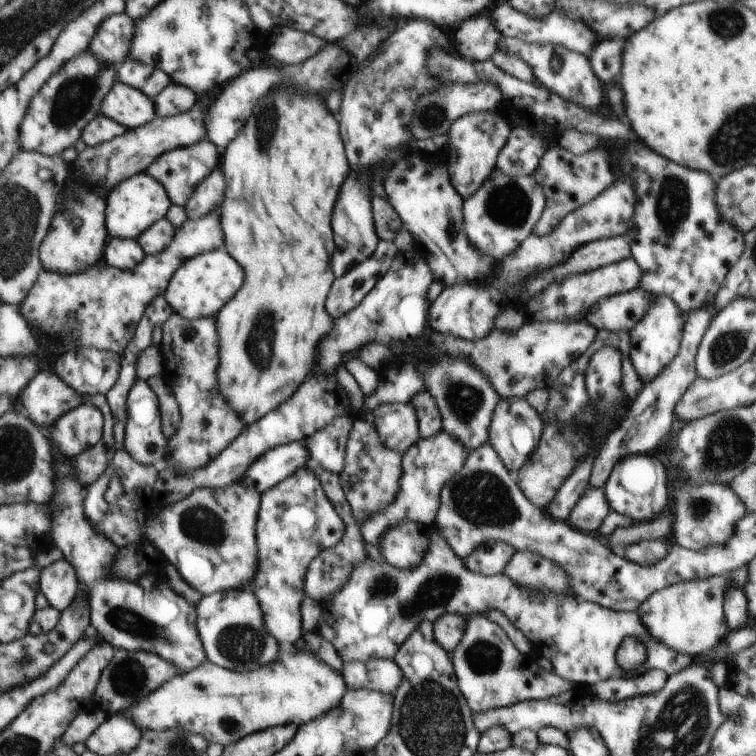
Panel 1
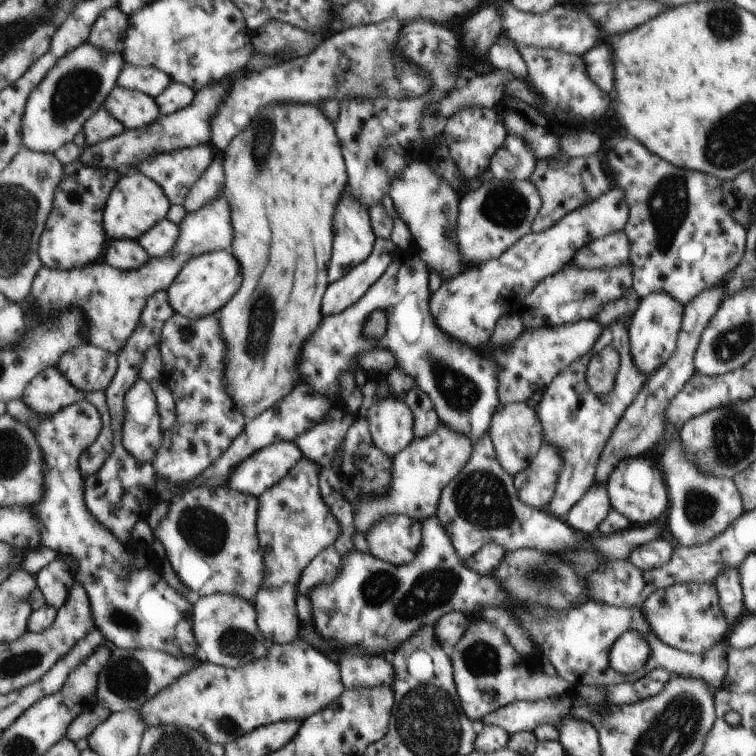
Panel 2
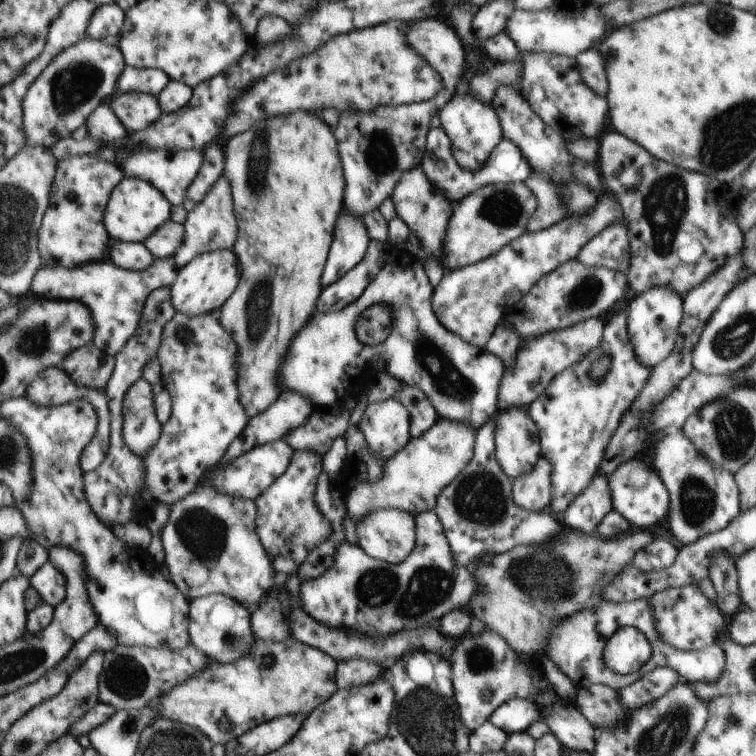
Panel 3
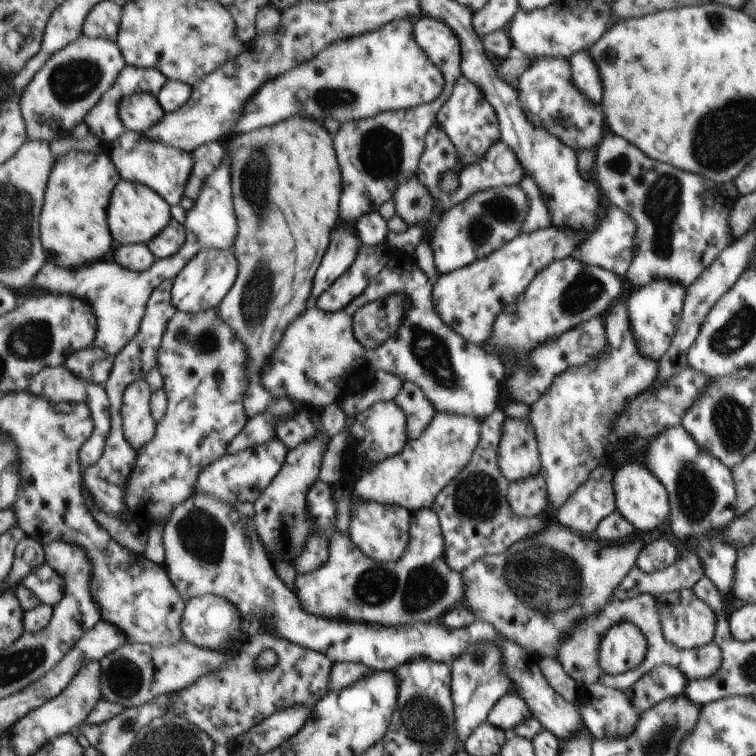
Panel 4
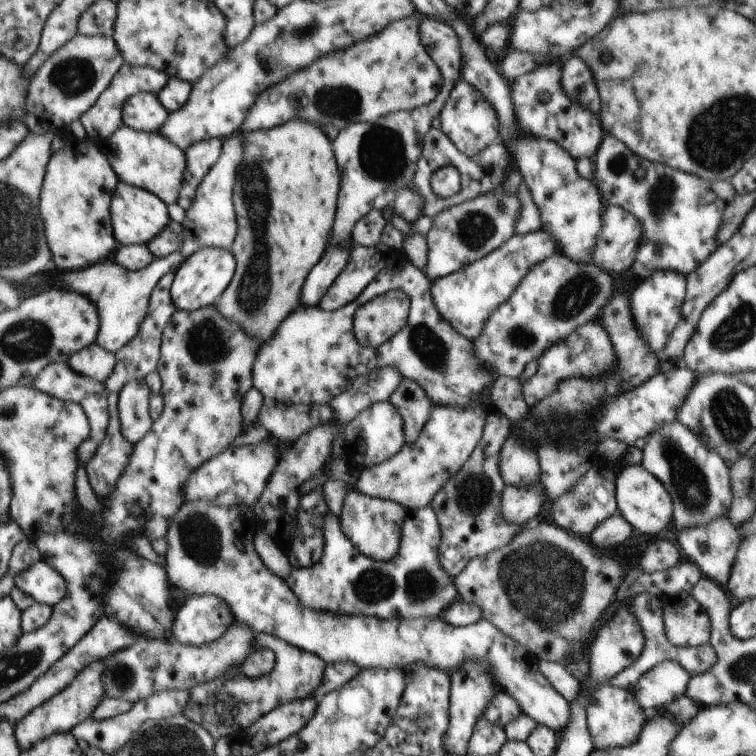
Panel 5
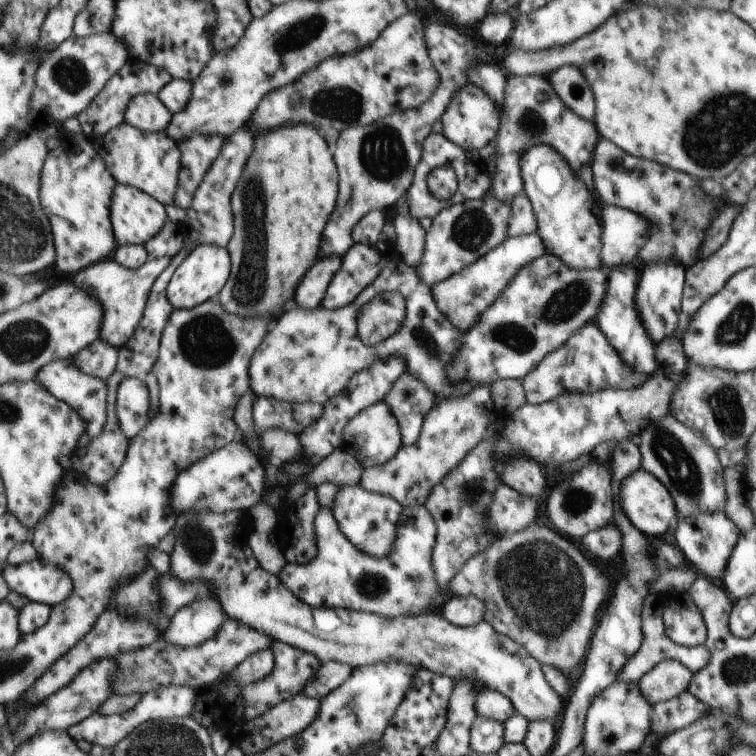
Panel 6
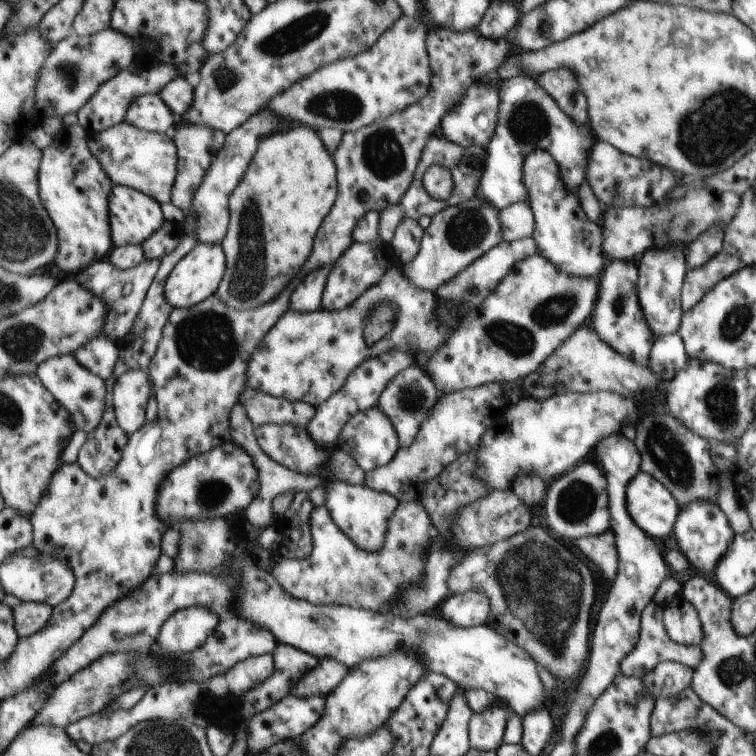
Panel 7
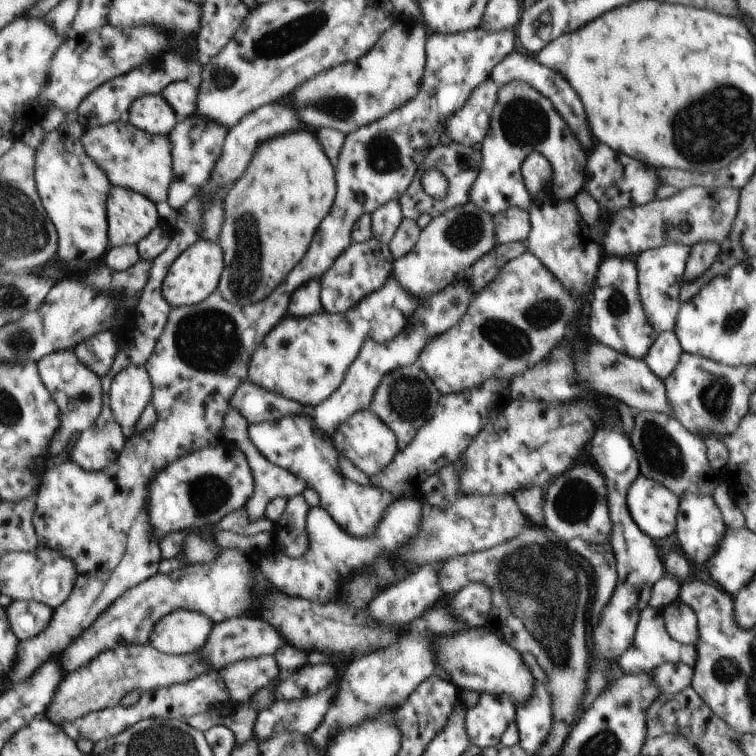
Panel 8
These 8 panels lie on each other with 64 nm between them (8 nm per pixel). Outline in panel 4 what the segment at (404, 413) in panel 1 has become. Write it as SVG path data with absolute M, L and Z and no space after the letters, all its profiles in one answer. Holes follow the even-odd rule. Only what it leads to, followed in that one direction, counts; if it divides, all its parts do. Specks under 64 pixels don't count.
M393 401L375 402L369 409L363 410L354 416L354 421L349 428L349 434L357 445L357 450L363 452L365 462L375 465L379 462L399 454L406 442L405 416L399 406Z

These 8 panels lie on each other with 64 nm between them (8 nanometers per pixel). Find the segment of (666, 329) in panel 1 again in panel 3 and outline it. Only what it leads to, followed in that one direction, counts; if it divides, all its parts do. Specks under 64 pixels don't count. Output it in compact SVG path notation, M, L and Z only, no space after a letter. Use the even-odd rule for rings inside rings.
M653 287L635 295L625 308L626 318L631 318L631 338L635 338L635 355L641 364L651 368L661 364L674 348L674 340L682 315L682 298L670 288Z

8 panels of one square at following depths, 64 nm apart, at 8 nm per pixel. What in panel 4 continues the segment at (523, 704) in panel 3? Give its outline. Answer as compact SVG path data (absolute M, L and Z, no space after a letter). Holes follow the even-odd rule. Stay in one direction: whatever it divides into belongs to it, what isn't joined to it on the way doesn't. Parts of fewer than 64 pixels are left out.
M505 694L489 708L486 722L507 733L515 729L515 726L518 726L519 722L523 722L525 718L530 718L529 714L530 711L527 710L525 702L519 696Z

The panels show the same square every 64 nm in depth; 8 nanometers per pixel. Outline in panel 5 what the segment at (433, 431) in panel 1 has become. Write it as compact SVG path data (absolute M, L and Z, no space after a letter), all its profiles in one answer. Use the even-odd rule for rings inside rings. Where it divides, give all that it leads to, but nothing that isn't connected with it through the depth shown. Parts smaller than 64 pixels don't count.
M402 378L388 402L401 416L404 443L416 442L430 419L434 402L419 383L407 378Z

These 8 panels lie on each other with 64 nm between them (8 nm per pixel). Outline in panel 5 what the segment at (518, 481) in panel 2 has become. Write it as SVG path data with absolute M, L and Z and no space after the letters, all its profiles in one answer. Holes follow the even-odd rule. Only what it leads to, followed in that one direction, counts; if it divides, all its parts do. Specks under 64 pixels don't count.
M541 484L519 488L507 486L501 496L502 520L515 526L515 524L529 524L531 518L537 516L537 512L543 506L543 490Z

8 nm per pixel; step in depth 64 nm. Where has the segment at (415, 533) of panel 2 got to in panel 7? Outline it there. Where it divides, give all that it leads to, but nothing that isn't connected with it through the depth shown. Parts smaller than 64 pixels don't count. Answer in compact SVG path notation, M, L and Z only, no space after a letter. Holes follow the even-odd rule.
M328 479L323 485L327 492L325 505L328 506L335 522L344 534L351 538L357 546L369 552L377 552L386 542L386 528L394 510L398 508L398 500L387 493L380 493L365 485L352 485L343 481Z

